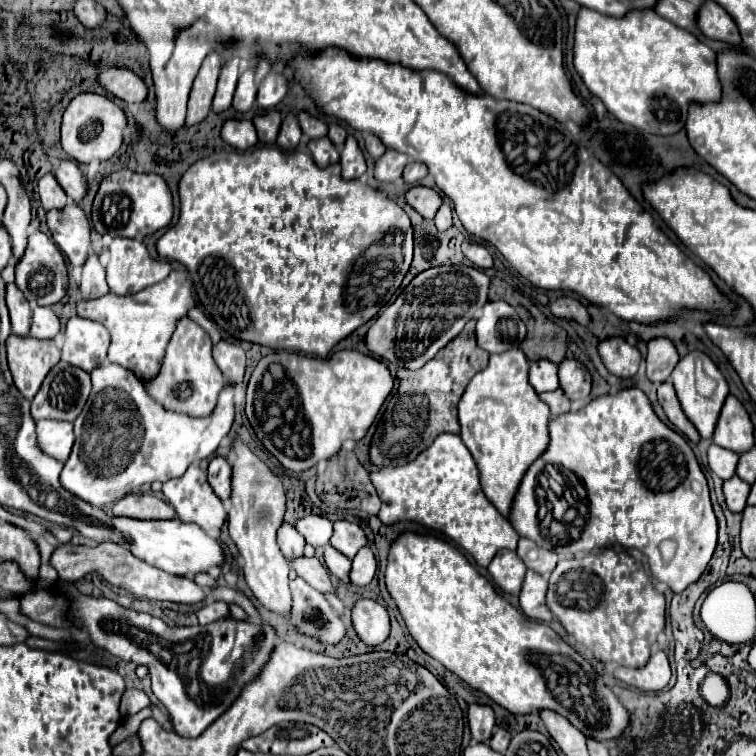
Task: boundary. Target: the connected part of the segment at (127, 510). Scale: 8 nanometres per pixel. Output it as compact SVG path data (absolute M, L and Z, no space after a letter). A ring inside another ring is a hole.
M127 494L111 510L117 516L141 518L141 520L165 520L175 518L173 508L153 494Z

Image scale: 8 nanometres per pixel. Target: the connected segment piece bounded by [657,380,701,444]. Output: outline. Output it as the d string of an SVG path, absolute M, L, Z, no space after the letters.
M669 380L657 386L657 396L659 396L659 402L661 402L661 406L663 406L669 422L671 422L681 434L685 434L691 442L697 444L701 436L699 436L699 432L693 428L693 424L687 420L687 416L683 414L681 406L679 406L679 400L677 400L677 396L675 396L675 388L673 388L673 384L671 384Z

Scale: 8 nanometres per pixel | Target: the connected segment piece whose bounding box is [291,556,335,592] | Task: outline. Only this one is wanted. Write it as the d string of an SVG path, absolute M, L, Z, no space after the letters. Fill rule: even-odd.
M305 556L293 558L291 568L297 572L297 576L307 580L315 590L319 590L319 592L335 592L329 570L325 570L317 558L305 558Z

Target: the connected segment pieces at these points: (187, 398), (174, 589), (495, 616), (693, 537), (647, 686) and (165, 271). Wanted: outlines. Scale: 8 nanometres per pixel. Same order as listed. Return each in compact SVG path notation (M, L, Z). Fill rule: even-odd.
M187 316L177 320L175 332L167 344L167 352L157 376L145 380L143 386L147 394L153 400L157 400L165 410L183 412L187 416L199 416L199 418L213 414L217 398L225 388L225 378L221 376L221 370L213 364L211 340L199 324L195 324Z
M59 544L53 554L49 564L57 570L61 580L67 582L77 582L79 578L95 572L101 574L109 584L119 586L127 592L131 592L137 598L149 598L149 600L169 600L169 602L181 602L181 604L195 604L205 598L203 588L199 588L193 580L187 580L185 576L173 576L169 572L163 572L155 566L145 564L143 560L137 560L127 548L121 548L117 544L99 544L95 548L87 546L73 546L73 544Z
M409 530L401 532L389 548L385 584L419 648L465 680L469 686L485 692L505 710L513 714L527 714L549 708L565 716L585 736L597 738L599 742L607 742L625 730L629 714L615 694L603 684L603 680L595 680L595 670L549 626L533 622L517 612L503 596L495 592L493 584L481 576L473 564L469 564L465 554L449 542Z
M625 388L617 394L605 394L605 396L593 398L585 408L577 412L567 412L555 420L549 420L549 438L551 440L549 440L547 450L527 468L511 500L513 508L509 510L509 522L523 538L529 538L541 548L549 548L551 552L557 552L557 554L561 554L559 544L567 540L569 544L565 544L565 552L569 550L569 554L591 552L595 548L603 548L609 544L625 546L624 549L643 565L657 592L662 594L670 588L675 594L679 594L701 578L717 546L717 518L711 506L707 480L687 440L659 420L659 416L655 414L643 390ZM553 488L587 490L589 512L587 512L587 504L577 504L577 506L571 506L569 512L565 512L565 516L569 518L559 518L565 506L555 504L559 500L557 496L547 496L547 490L553 490ZM667 538L677 542L677 552L671 564L663 560L661 550L659 550L659 544Z
M657 650L651 654L649 662L643 668L615 668L613 676L639 690L657 692L667 686L671 678L671 668L667 662L667 654L663 650Z
M115 238L109 246L111 258L107 264L107 284L117 296L127 296L141 292L161 280L171 272L169 262L153 260L139 240Z

